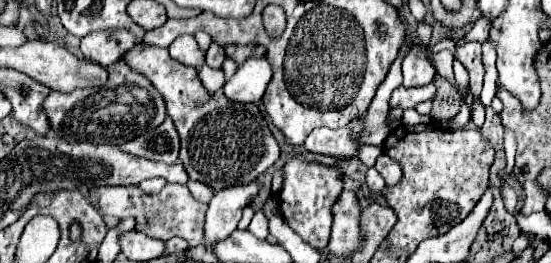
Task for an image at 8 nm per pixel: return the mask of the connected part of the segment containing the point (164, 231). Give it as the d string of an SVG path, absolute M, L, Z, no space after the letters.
M167 183L157 195L147 195L137 185L121 187L121 193L113 191L115 187L103 187L103 193L99 193L97 209L103 217L115 217L115 219L133 217L137 223L135 231L141 231L145 235L163 235L165 241L171 237L183 237L189 243L189 247L201 245L201 227L205 223L207 205L195 201L187 185Z

